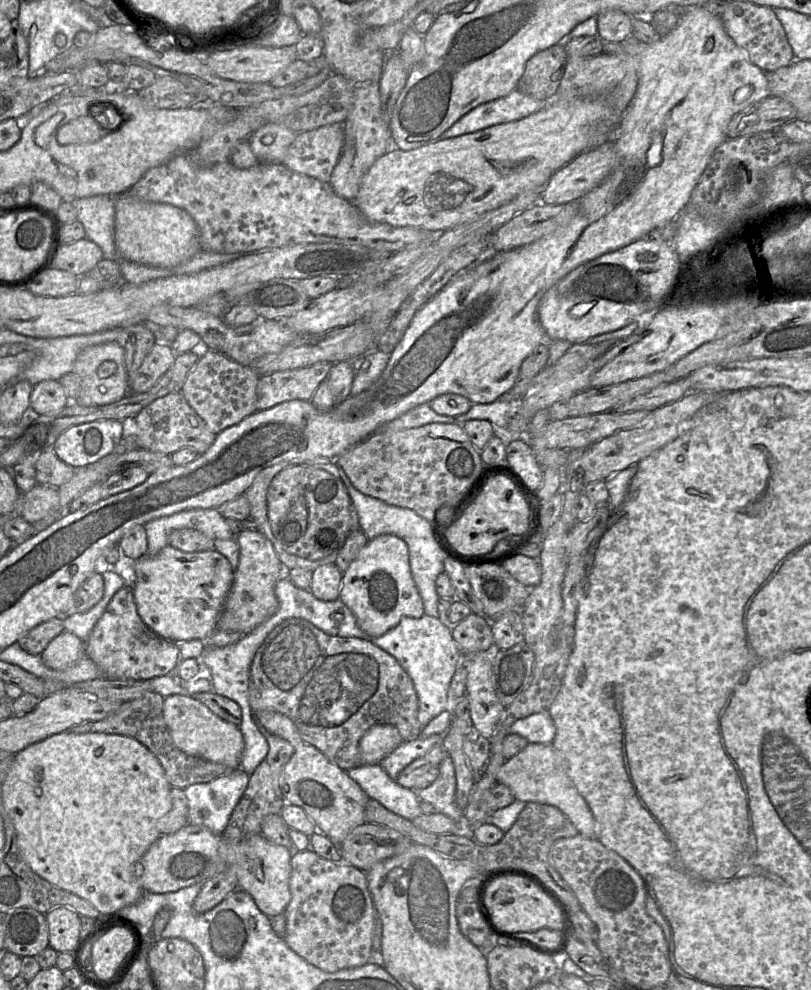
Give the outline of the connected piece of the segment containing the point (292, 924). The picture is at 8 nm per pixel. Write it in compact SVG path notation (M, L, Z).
M309 848L293 853L289 890L291 899L284 911L286 931L283 940L292 951L327 973L360 967L370 962L376 911L367 887L366 873L343 861L324 859Z

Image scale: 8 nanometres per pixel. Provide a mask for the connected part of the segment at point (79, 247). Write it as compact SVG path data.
M85 237L68 244L60 242L51 256L49 267L81 277L88 274L103 259L100 246Z

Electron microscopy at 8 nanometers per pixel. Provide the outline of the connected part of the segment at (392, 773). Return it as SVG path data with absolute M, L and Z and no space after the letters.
M420 736L415 740L402 742L380 762L380 765L391 779L396 780L403 768L422 757L435 744L442 744L441 736Z

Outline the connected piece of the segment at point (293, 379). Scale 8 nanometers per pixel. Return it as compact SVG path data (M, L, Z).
M318 362L300 369L260 376L256 388L257 409L265 410L291 400L311 400L331 367L331 363Z

